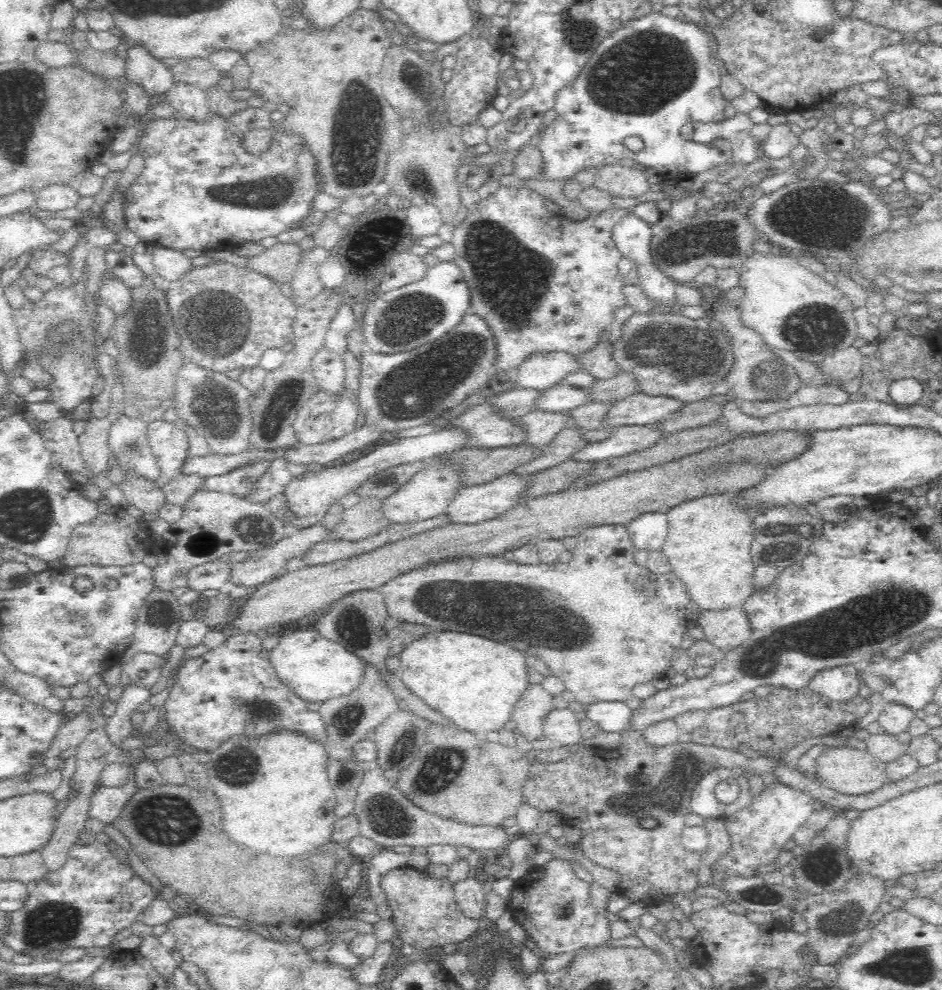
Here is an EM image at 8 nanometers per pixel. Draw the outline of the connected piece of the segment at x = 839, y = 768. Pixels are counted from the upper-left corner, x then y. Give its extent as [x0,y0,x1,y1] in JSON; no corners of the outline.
[815,744,888,795]

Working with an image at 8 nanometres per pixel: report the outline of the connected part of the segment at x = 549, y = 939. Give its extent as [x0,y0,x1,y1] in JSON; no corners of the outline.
[510,858,616,956]

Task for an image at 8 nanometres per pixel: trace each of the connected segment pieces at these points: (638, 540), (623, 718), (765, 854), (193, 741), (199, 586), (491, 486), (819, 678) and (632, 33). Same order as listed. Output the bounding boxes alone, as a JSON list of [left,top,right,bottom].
[[627,512,668,550],[583,701,635,733],[706,779,815,899],[163,631,325,752],[184,559,228,593],[443,474,524,524],[809,664,860,705],[537,11,732,184]]

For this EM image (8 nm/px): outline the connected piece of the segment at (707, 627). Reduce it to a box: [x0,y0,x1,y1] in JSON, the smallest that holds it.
[698,605,752,650]

